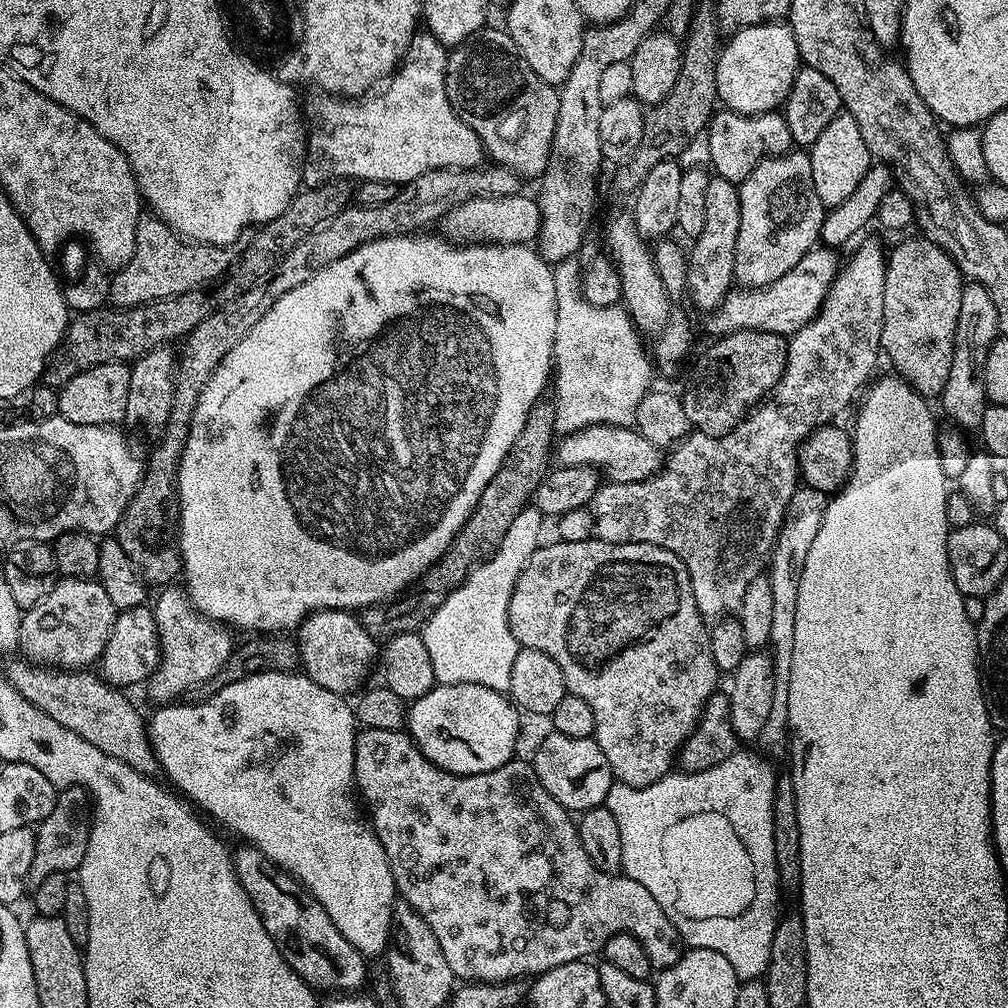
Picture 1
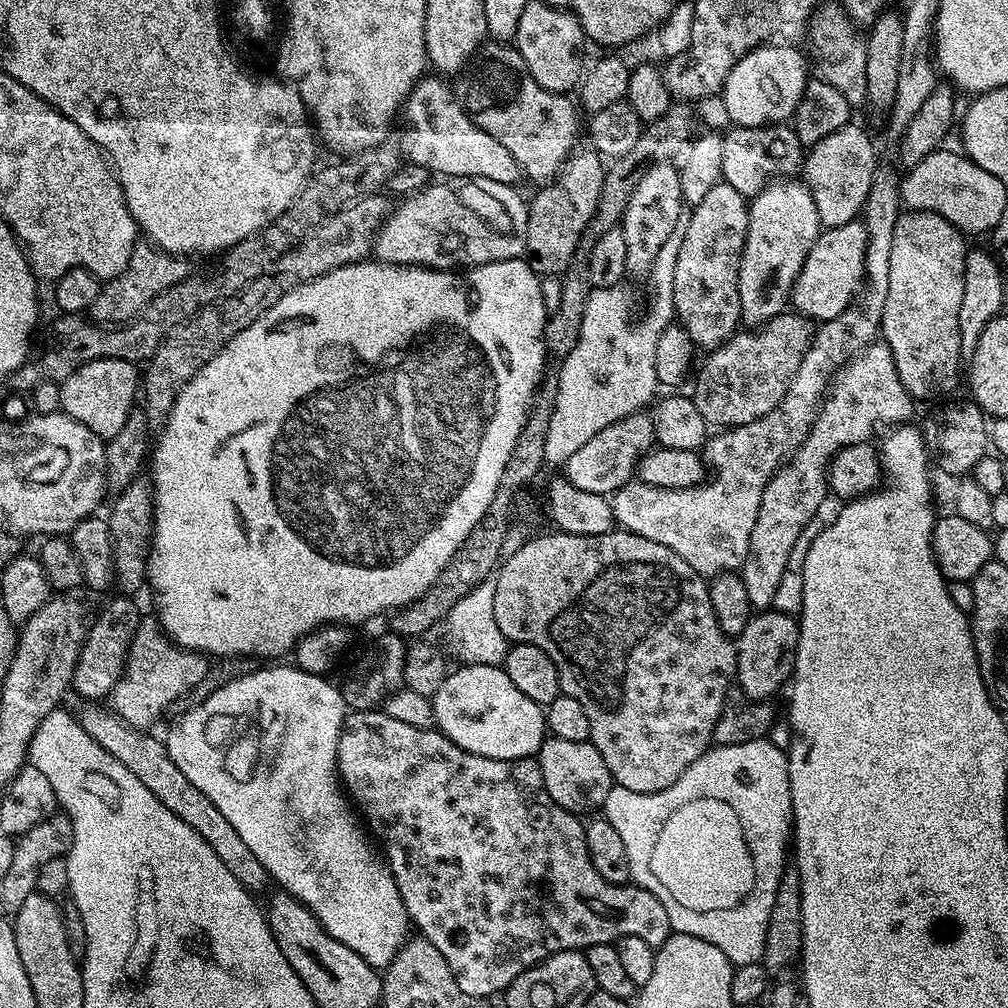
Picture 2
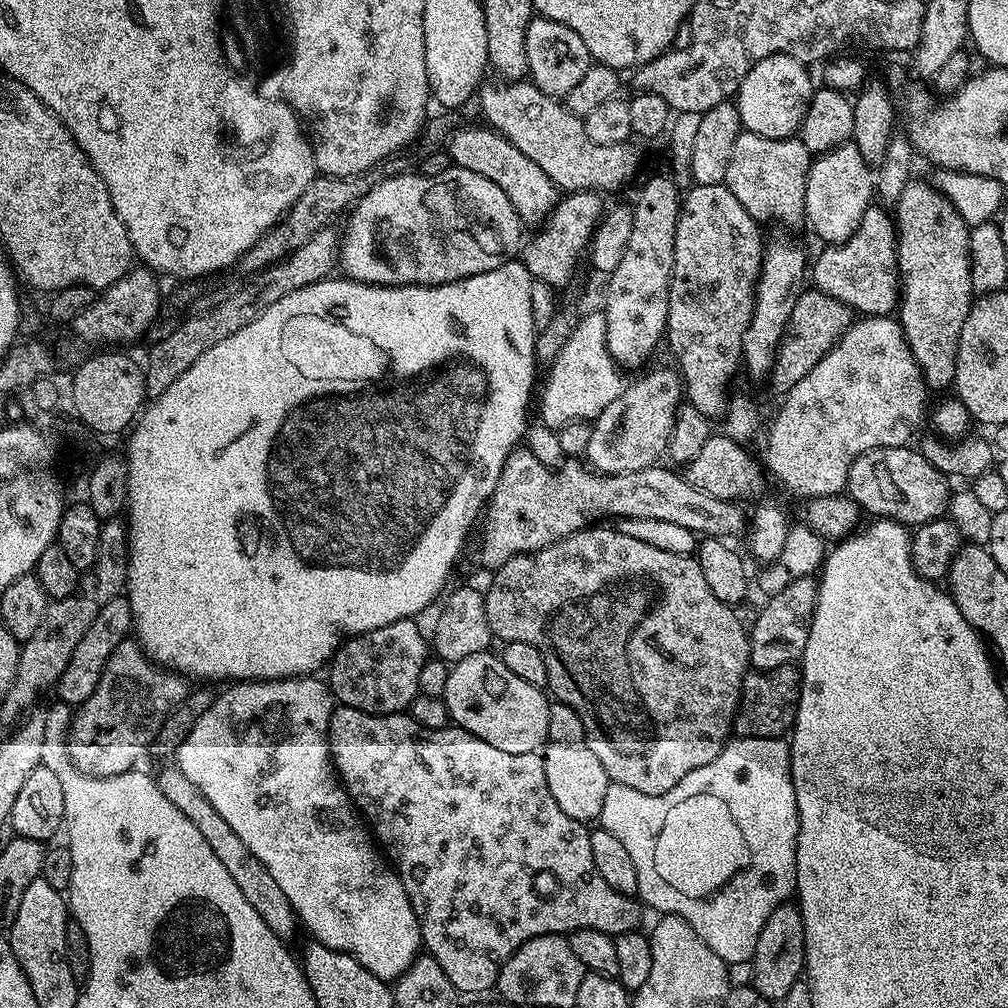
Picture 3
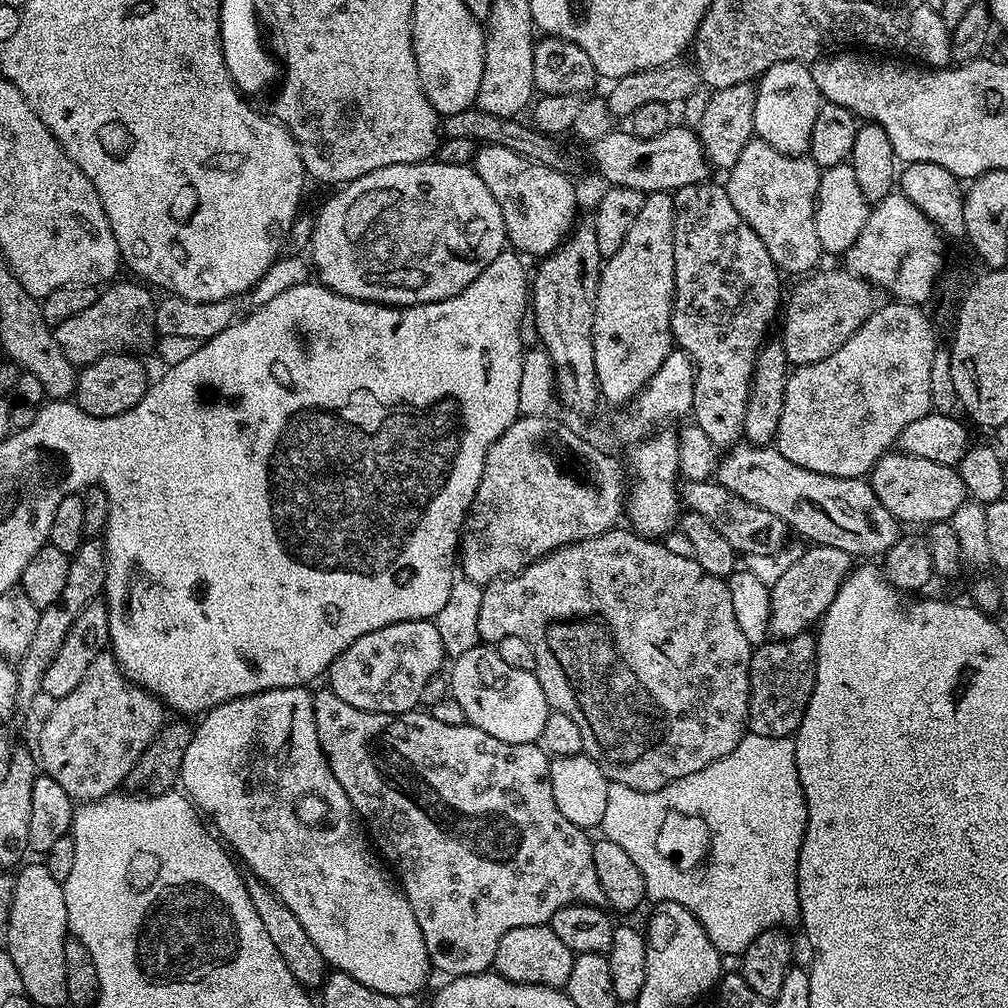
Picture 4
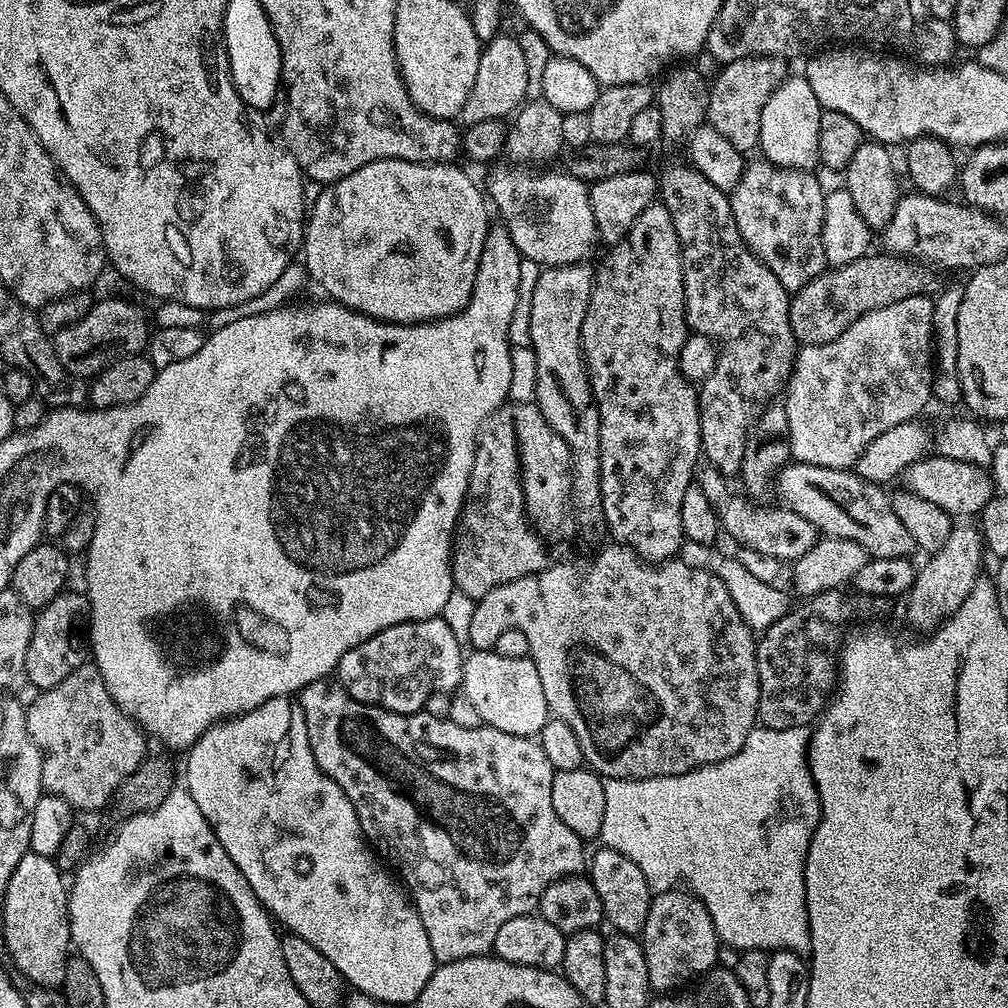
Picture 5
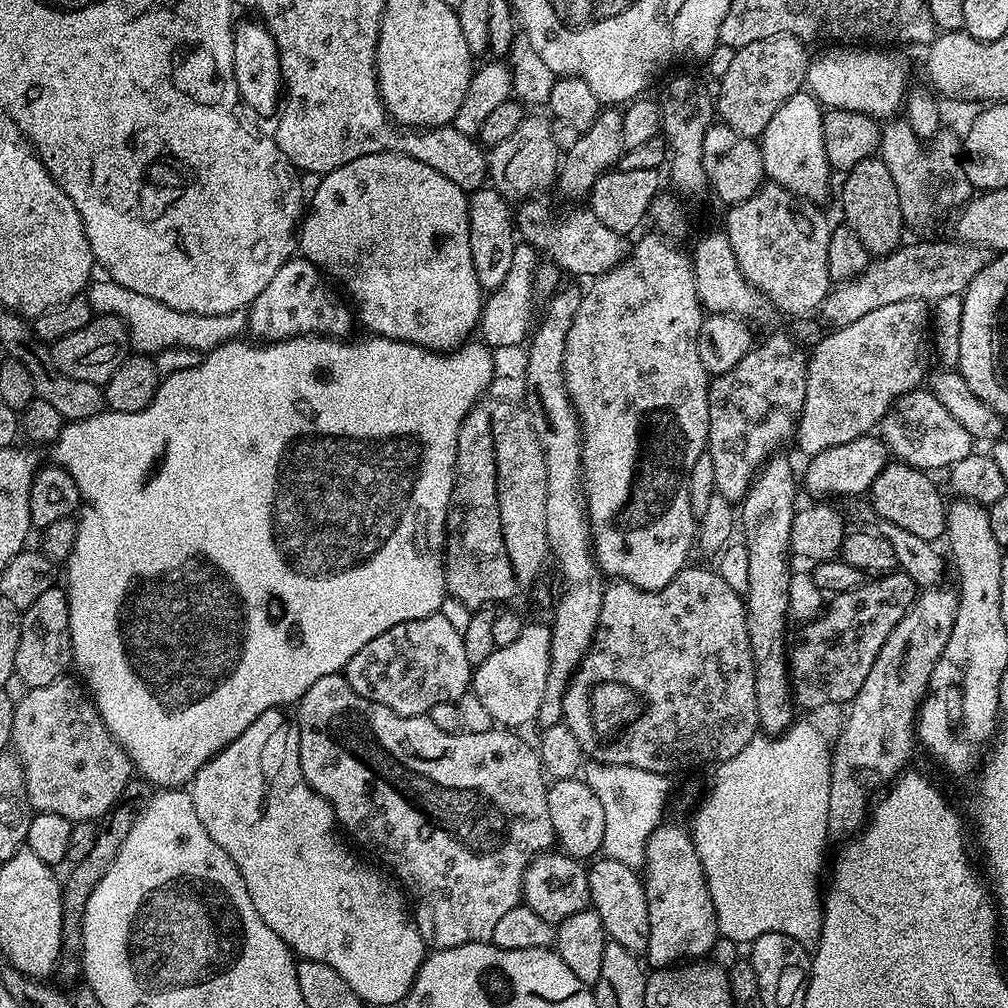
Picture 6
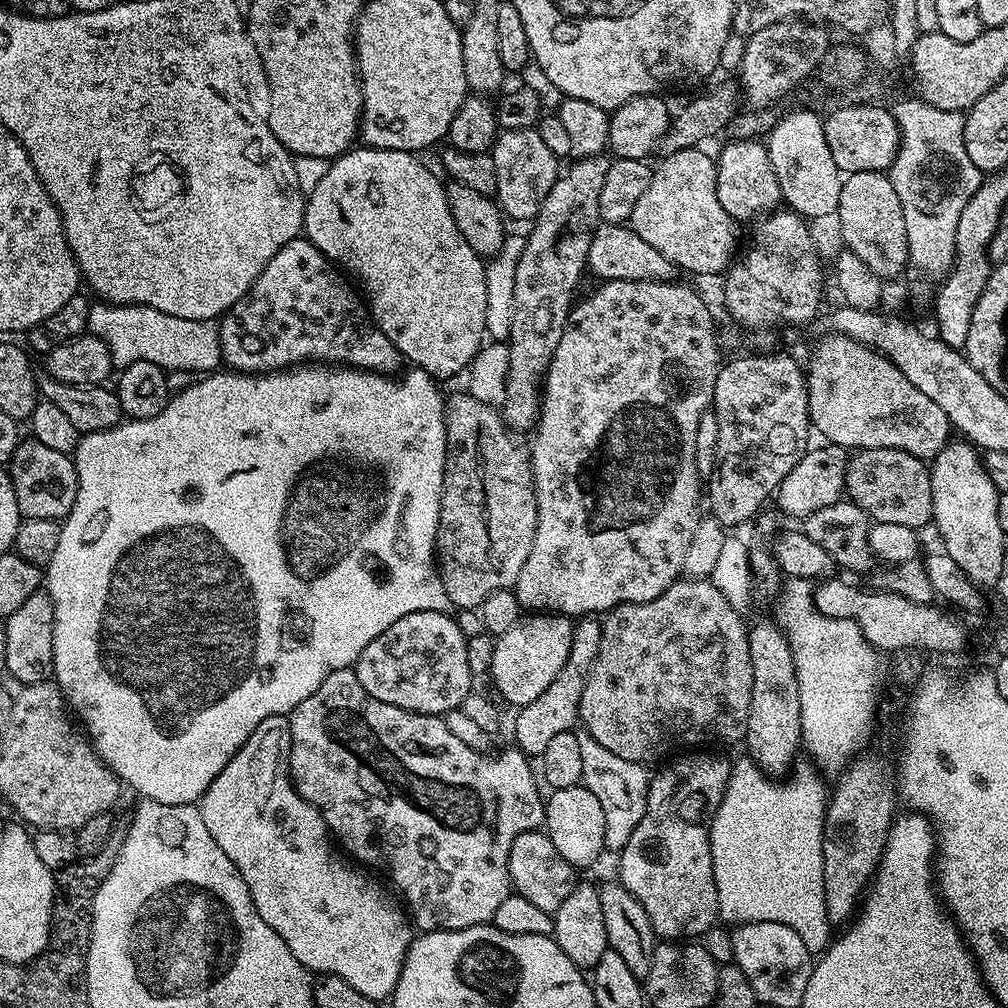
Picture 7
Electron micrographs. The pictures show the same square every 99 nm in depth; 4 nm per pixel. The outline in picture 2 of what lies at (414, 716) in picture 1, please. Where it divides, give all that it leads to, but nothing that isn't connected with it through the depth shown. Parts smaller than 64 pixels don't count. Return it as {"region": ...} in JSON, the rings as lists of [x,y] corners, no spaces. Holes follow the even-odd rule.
{"region":[[[466,664],[457,669],[457,672],[456,669],[449,671],[442,686],[438,686],[435,696],[431,697],[435,727],[462,750],[482,758],[522,760],[535,757],[546,739],[545,709],[530,702],[530,698],[518,690],[518,686],[510,682],[510,674],[506,674],[503,667],[495,664]]]}

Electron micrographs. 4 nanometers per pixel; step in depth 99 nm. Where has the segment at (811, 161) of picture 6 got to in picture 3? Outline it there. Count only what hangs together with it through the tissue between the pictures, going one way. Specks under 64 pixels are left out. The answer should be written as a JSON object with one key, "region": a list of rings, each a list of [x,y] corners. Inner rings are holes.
{"region":[[[768,56],[755,64],[734,97],[743,131],[779,140],[795,137],[814,91],[814,83],[808,77],[808,71],[805,65],[792,56]]]}

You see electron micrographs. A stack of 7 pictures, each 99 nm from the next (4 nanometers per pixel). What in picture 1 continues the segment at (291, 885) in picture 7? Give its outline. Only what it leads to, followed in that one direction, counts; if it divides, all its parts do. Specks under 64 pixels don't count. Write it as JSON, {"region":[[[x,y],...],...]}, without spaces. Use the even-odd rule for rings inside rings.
{"region":[[[295,671],[259,672],[250,678],[230,682],[230,686],[218,690],[214,698],[201,704],[172,702],[167,706],[157,707],[160,709],[153,714],[152,722],[150,718],[150,723],[147,725],[148,734],[151,736],[156,760],[160,763],[163,775],[166,774],[172,779],[171,787],[177,793],[187,797],[201,813],[209,812],[218,823],[233,828],[244,839],[241,841],[262,850],[262,854],[266,854],[270,862],[274,862],[282,871],[288,872],[295,880],[299,880],[310,895],[318,898],[322,910],[330,914],[330,922],[334,922],[334,926],[342,930],[342,938],[346,938],[346,942],[350,942],[350,946],[354,946],[365,958],[373,958],[372,956],[378,955],[379,952],[381,955],[388,947],[392,934],[392,905],[397,903],[398,893],[390,870],[390,862],[386,858],[386,850],[376,833],[373,832],[371,823],[366,819],[361,801],[358,799],[356,775],[354,774],[354,750],[358,735],[358,721],[353,705],[347,704],[348,700],[343,695],[323,689],[305,674],[296,675]]]}

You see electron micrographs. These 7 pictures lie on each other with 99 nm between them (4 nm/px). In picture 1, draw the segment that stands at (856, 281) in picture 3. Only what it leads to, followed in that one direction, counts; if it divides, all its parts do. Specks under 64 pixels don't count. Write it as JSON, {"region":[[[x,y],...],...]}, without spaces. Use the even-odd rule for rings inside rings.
{"region":[[[827,246],[811,248],[802,258],[802,262],[798,262],[794,270],[782,274],[778,282],[770,282],[770,286],[765,288],[729,292],[727,298],[713,312],[707,313],[705,320],[708,321],[704,328],[709,332],[709,337],[719,338],[728,336],[731,332],[758,330],[790,338],[819,314],[842,264],[842,260],[836,256],[839,255]]]}

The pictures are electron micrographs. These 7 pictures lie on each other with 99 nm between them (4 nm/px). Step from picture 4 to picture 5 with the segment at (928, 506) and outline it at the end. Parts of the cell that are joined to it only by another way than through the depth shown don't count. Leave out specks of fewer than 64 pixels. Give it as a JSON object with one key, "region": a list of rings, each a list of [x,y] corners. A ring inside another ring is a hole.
{"region":[[[939,454],[914,461],[905,469],[902,481],[907,491],[918,494],[918,498],[926,498],[926,502],[932,502],[934,506],[946,510],[946,514],[953,518],[979,517],[986,502],[990,502],[994,494],[992,478],[985,467],[970,462],[958,462]]]}

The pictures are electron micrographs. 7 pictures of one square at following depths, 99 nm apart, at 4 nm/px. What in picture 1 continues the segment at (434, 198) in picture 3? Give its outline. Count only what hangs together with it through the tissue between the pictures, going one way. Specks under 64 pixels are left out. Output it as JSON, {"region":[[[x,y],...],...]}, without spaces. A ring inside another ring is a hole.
{"region":[[[525,194],[515,196],[479,196],[462,202],[445,213],[443,235],[452,242],[531,245],[540,235],[540,206]]]}

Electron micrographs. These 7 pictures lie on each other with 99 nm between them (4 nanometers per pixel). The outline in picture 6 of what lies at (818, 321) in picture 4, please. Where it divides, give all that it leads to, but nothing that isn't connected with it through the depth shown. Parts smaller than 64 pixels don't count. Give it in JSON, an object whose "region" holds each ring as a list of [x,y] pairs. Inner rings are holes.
{"region":[[[928,240],[925,244],[908,244],[875,257],[868,267],[852,279],[837,283],[821,302],[818,312],[833,329],[844,328],[850,322],[858,322],[862,314],[870,314],[870,310],[878,310],[878,306],[890,306],[890,302],[903,302],[907,299],[918,299],[935,302],[950,295],[960,296],[968,289],[968,284],[994,258],[991,248],[981,248],[979,244],[966,244],[948,240]]]}

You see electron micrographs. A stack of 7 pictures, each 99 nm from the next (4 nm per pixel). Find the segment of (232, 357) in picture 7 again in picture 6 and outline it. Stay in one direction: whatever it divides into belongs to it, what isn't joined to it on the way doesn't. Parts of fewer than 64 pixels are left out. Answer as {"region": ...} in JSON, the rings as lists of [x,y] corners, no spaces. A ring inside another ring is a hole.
{"region":[[[293,258],[286,261],[278,274],[270,278],[266,290],[262,290],[262,294],[258,294],[258,298],[254,298],[247,309],[247,331],[252,331],[256,335],[253,337],[260,342],[289,340],[291,336],[347,337],[351,333],[348,331],[352,328],[352,320],[354,324],[354,312],[347,303],[344,305],[340,301],[341,293],[336,293],[331,286],[321,269],[309,260]]]}

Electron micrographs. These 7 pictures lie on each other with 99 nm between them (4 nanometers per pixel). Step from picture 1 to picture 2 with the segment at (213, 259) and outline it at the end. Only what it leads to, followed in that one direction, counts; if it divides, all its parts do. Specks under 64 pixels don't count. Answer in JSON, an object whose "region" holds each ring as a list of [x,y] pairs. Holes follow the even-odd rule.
{"region":[[[148,242],[137,243],[135,250],[130,254],[128,268],[101,287],[98,298],[90,310],[91,319],[105,326],[127,324],[135,316],[139,316],[142,309],[158,294],[165,292],[172,284],[186,279],[190,274],[188,264],[189,261],[183,256],[164,252]]]}

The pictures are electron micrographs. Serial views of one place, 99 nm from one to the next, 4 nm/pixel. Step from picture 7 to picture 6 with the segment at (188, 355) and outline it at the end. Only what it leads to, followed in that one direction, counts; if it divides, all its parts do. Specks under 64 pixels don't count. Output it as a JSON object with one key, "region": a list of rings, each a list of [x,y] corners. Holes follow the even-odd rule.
{"region":[[[107,278],[93,279],[86,289],[86,295],[93,313],[118,316],[128,328],[129,345],[140,354],[157,354],[167,348],[189,348],[192,352],[207,354],[218,346],[235,340],[246,328],[246,320],[240,312],[226,314],[194,314],[174,310],[154,298],[146,298],[146,294],[134,294],[134,290],[126,290],[118,282]]]}

